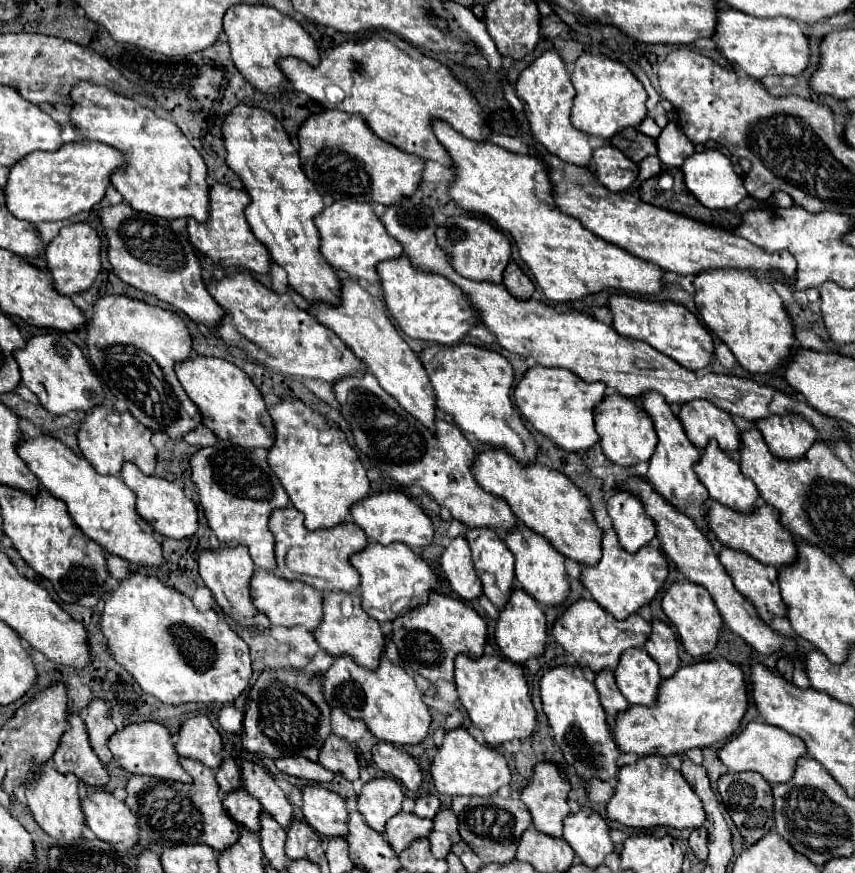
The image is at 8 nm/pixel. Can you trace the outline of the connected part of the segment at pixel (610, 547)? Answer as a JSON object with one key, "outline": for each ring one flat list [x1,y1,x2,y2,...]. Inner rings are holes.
{"outline":[[605,530,601,540,603,556,593,566,581,566,581,584,591,592,593,600,617,620,625,620,629,614,637,612,643,604,649,604,653,596,659,592,667,578,667,560,661,550,643,546,635,554,629,554,621,548,615,530]]}

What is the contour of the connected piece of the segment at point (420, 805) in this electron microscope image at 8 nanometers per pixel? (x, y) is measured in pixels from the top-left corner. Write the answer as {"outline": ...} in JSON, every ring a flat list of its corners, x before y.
{"outline":[[427,794,427,796,419,796,417,800,415,800,415,810,413,810,413,814,417,814,417,816,421,816,421,818,433,818,435,816,435,812,439,810,439,798,435,798,435,796,431,796,431,794]]}

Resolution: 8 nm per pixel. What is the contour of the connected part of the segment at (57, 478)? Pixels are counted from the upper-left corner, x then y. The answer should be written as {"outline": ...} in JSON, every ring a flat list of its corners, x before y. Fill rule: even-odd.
{"outline":[[53,436,25,438,17,446,17,454,39,478,41,486,67,504,73,522,85,536,101,544,107,552,129,562,145,566,159,566,163,562,161,544,155,540,155,530,135,512,135,494,121,478,99,474,83,456,77,456]]}

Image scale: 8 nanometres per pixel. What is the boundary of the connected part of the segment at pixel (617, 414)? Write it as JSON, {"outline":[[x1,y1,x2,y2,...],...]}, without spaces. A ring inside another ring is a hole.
{"outline":[[621,394,605,396,603,402,595,406,595,428,603,454,619,466,635,466,639,462,649,462,657,444,657,436,649,416,635,400,625,398]]}

